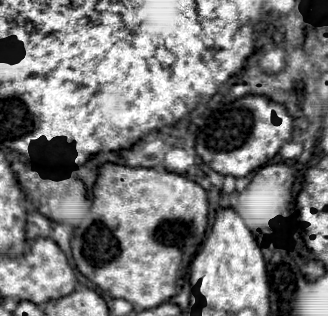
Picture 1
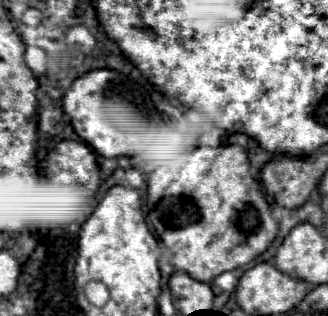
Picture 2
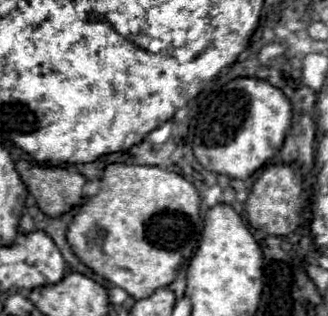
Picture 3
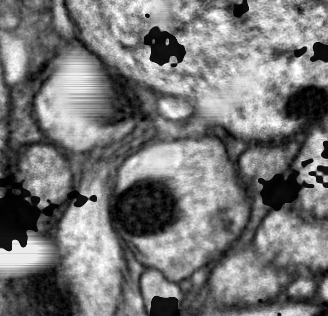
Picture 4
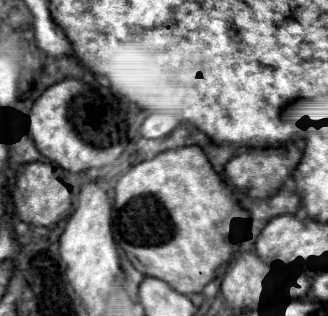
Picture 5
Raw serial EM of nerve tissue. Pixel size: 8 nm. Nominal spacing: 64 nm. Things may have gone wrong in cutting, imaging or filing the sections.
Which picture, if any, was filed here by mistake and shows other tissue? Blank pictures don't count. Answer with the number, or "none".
none

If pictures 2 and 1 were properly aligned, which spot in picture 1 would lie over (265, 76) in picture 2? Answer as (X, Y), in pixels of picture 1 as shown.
(86, 85)

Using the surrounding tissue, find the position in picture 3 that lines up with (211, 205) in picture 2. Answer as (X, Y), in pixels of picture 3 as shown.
(137, 223)

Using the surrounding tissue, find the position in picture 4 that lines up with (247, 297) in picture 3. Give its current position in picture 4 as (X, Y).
(67, 277)

